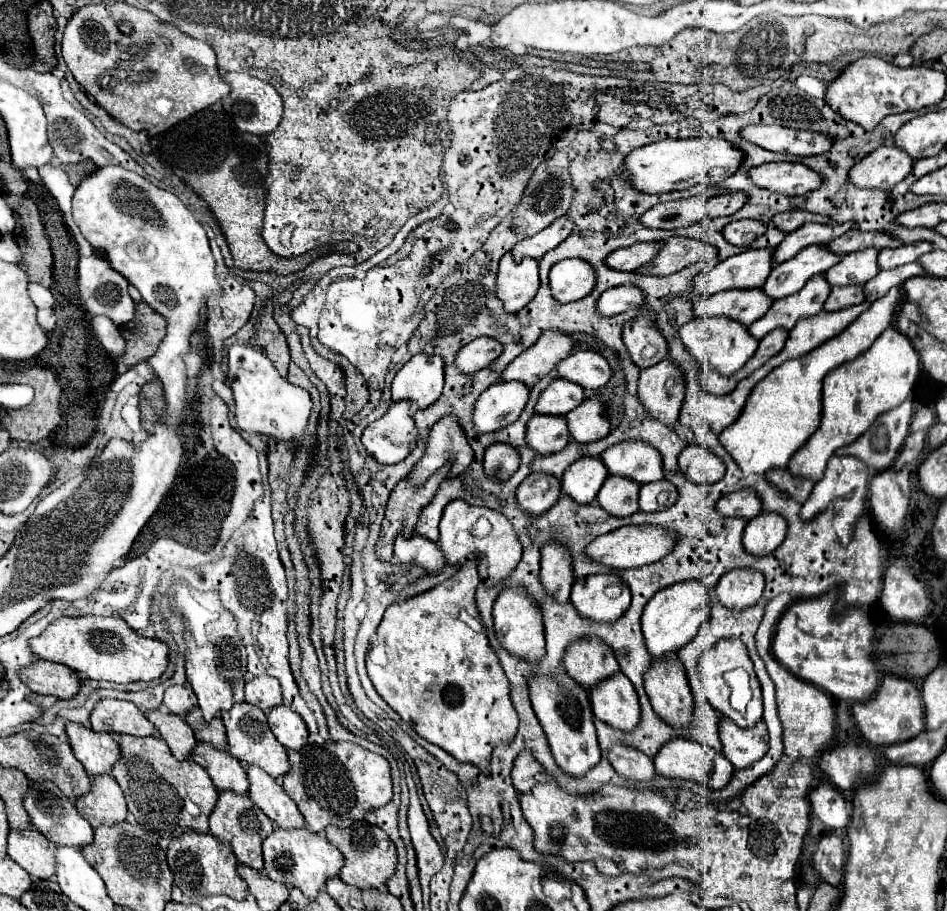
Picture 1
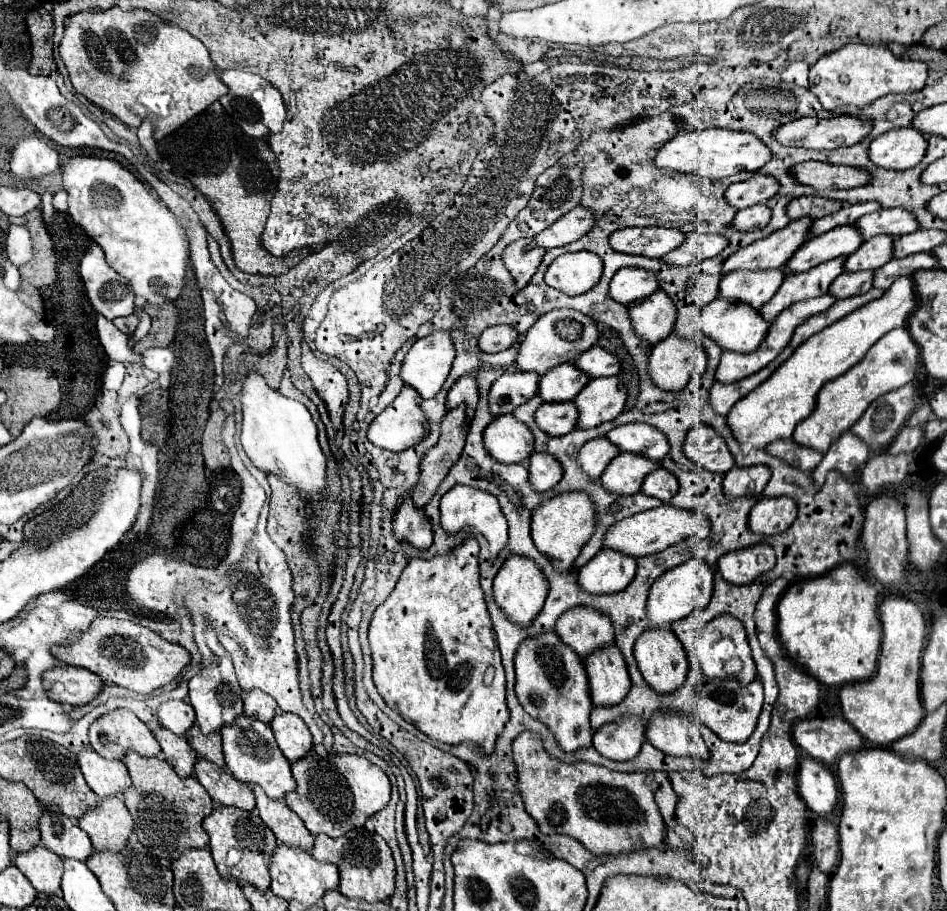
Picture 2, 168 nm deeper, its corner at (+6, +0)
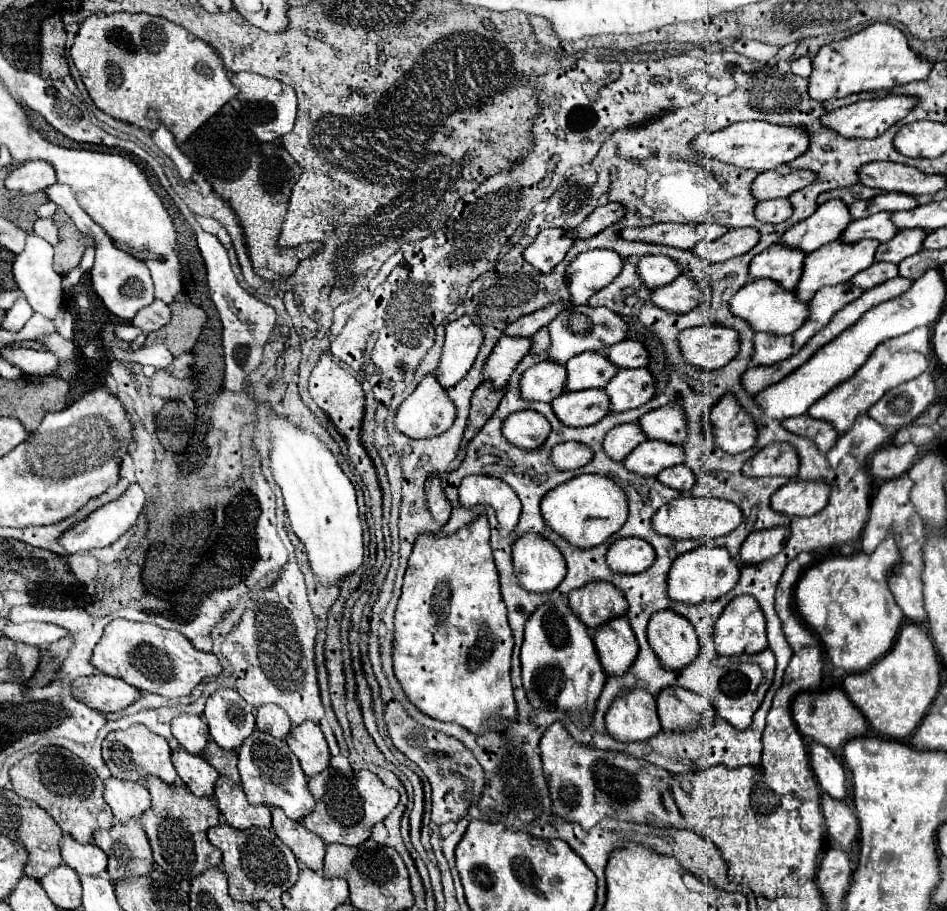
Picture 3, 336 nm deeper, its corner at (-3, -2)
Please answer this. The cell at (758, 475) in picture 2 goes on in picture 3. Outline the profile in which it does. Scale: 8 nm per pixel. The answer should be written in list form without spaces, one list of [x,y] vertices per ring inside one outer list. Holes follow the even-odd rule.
[[[772,442],[756,452],[742,468],[744,476],[760,478],[760,476],[788,476],[792,478],[800,468],[800,458],[792,444]]]

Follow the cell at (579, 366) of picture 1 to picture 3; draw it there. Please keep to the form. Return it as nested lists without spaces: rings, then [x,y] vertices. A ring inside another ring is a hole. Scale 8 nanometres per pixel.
[[[622,340],[622,342],[618,342],[616,346],[610,348],[608,358],[618,368],[640,368],[640,366],[648,366],[650,354],[648,354],[648,350],[644,348],[642,342]]]

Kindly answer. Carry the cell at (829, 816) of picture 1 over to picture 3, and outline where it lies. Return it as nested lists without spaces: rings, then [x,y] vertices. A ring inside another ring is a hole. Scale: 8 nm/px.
[[[812,742],[810,744],[810,764],[816,774],[816,780],[824,792],[836,798],[844,798],[846,794],[846,772],[840,760],[832,754],[830,748]]]

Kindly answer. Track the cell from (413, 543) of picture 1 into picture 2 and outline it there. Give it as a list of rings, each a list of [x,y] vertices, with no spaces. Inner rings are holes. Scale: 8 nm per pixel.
[[[403,502],[403,506],[395,514],[393,534],[399,542],[407,542],[417,550],[427,550],[433,544],[431,526],[427,526],[427,518],[423,518],[423,510],[415,510],[411,502]]]

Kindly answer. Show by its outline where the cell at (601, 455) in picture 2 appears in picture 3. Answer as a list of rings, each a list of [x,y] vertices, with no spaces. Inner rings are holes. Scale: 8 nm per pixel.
[[[638,422],[618,424],[604,438],[604,450],[612,460],[624,460],[638,444],[646,440]]]

